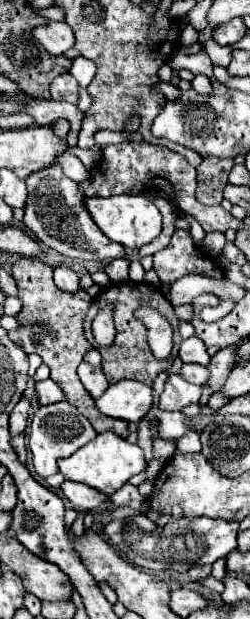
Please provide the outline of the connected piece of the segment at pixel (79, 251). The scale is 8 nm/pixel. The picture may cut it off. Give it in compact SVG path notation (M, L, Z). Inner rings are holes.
M59 163L49 165L47 169L39 169L39 173L31 173L31 177L25 179L29 199L25 203L25 219L23 223L37 235L37 239L45 245L49 245L53 251L71 257L71 259L91 259L97 261L97 257L123 257L123 245L109 241L103 231L95 225L91 219L91 213L87 213L87 207L83 205L85 195L81 193L77 181L71 181Z

